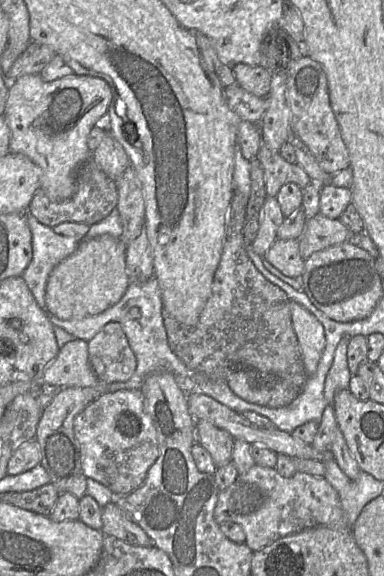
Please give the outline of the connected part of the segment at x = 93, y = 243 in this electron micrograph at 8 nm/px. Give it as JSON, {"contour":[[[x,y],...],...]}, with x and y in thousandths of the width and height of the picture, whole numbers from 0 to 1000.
{"contour":[[[281,406],[206,418],[198,434],[128,476],[117,502],[125,542],[154,554],[185,556],[258,545],[302,528],[339,490],[326,431],[315,413]]]}

